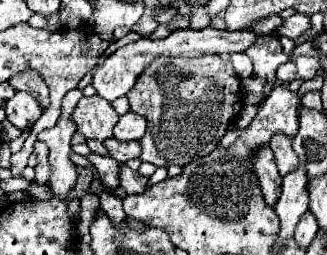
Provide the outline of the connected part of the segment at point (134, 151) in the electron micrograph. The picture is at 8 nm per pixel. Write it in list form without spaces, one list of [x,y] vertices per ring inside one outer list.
[[[105,139],[103,145],[105,145],[109,157],[113,157],[119,163],[125,163],[127,159],[133,159],[133,157],[139,157],[141,155],[139,141],[137,143],[121,143],[117,139]]]

